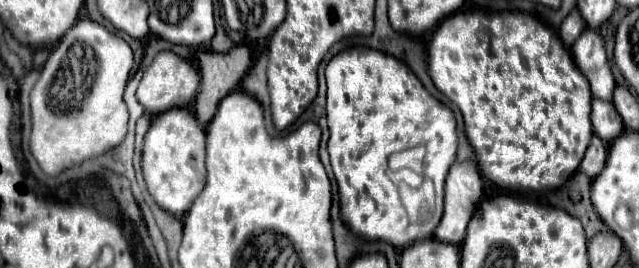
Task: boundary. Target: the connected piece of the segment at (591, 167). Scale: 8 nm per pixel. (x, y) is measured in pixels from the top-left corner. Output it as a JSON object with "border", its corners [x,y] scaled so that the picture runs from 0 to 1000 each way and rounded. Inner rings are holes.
{"border":[[[928,504],[925,541],[915,563],[915,586],[906,616],[906,638],[915,646],[919,660],[931,668],[941,646],[941,631],[947,623],[947,593],[950,593],[950,541],[934,504]]]}

